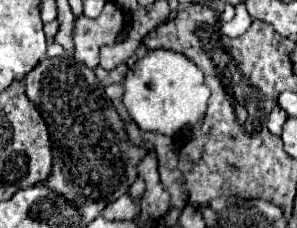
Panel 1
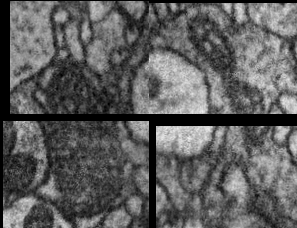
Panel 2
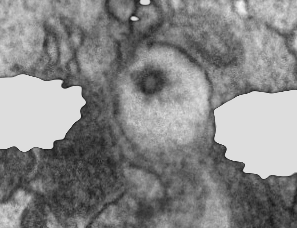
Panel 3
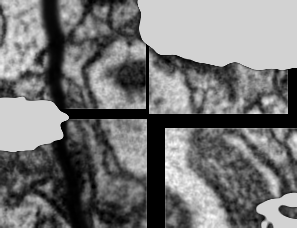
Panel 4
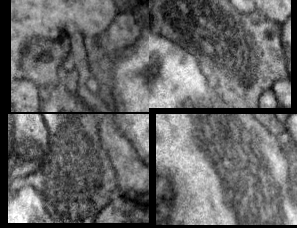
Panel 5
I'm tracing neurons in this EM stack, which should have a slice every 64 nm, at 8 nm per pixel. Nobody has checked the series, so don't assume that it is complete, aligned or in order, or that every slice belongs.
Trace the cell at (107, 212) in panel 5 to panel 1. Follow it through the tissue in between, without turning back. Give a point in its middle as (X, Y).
(124, 209)

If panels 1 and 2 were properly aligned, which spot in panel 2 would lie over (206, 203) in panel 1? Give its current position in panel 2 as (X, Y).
(213, 215)

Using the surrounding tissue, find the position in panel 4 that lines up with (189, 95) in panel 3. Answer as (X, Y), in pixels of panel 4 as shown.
(166, 101)

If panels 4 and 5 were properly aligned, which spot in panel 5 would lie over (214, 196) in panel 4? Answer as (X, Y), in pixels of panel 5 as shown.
(217, 178)

